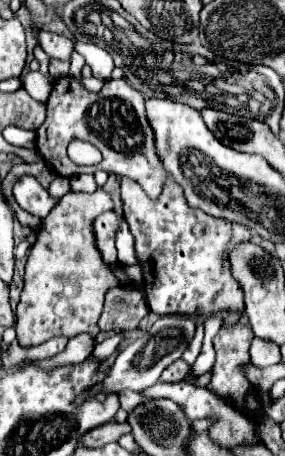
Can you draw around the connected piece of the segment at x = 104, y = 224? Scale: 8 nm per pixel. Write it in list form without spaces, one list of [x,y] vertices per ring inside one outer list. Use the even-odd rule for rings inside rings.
[[[104,212],[92,222],[92,232],[96,236],[96,248],[100,248],[100,256],[106,262],[116,262],[116,248],[114,248],[114,232],[120,224],[120,216],[116,212]]]

